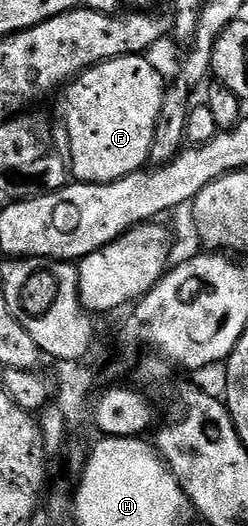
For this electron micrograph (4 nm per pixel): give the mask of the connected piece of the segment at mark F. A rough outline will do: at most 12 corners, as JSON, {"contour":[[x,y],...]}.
{"contour":[[122,55],[61,88],[68,171],[143,170],[167,84]]}

